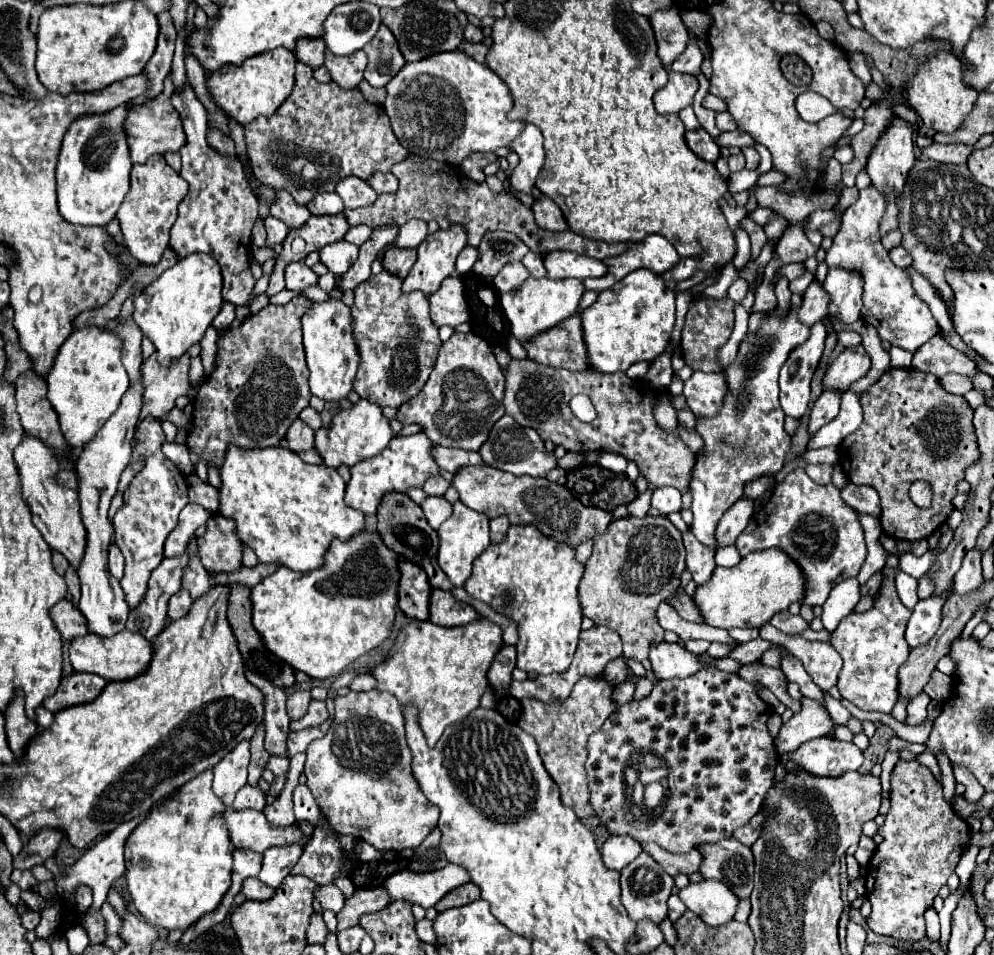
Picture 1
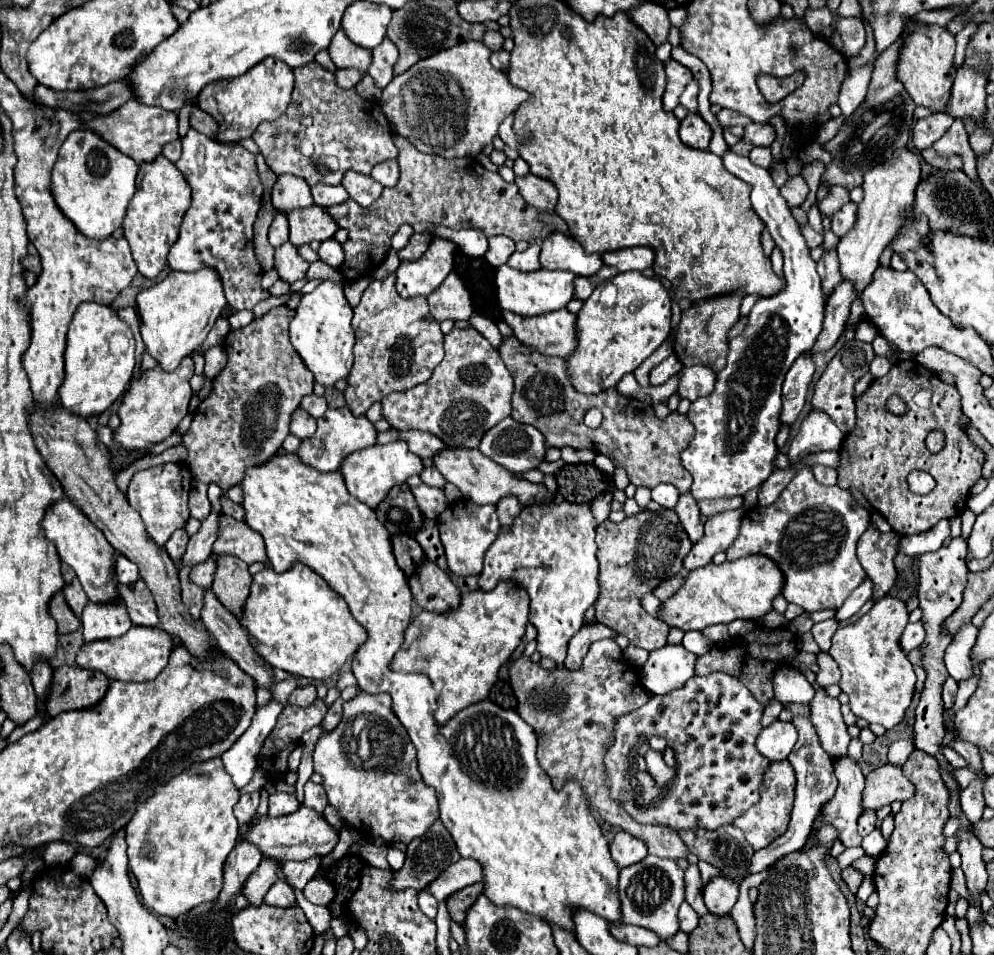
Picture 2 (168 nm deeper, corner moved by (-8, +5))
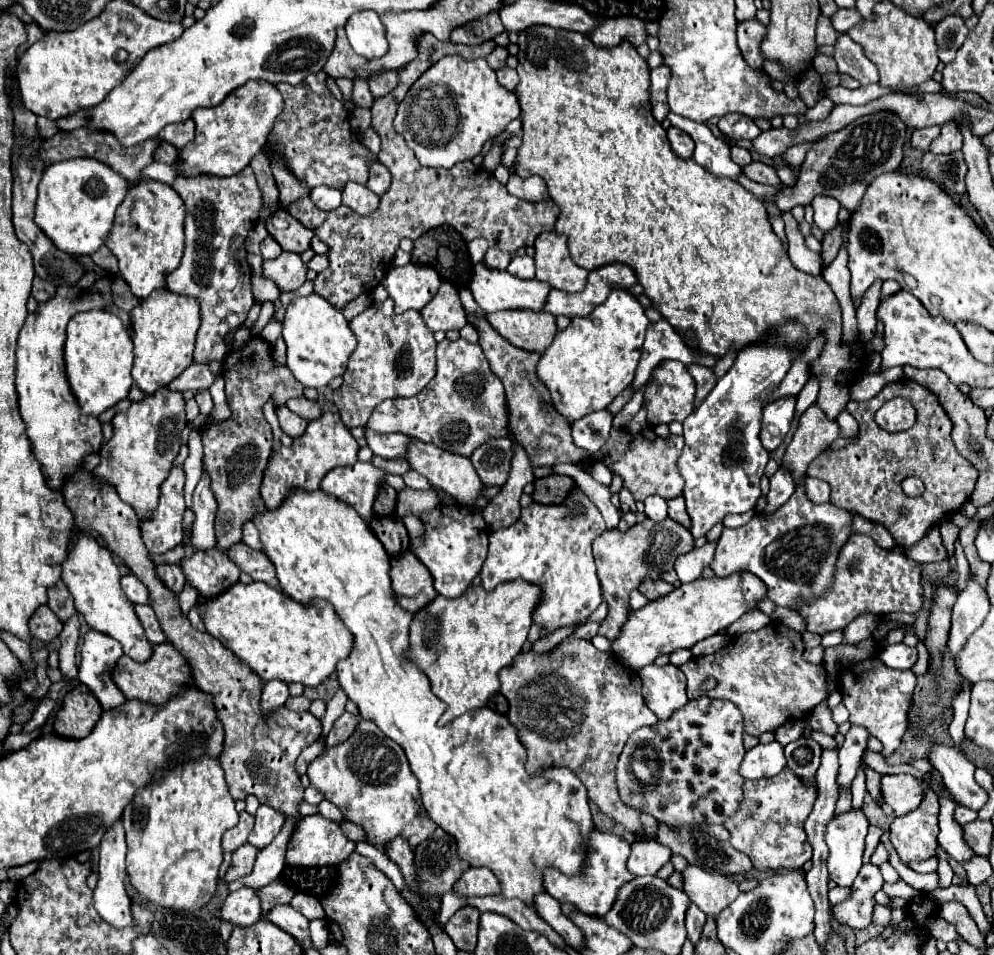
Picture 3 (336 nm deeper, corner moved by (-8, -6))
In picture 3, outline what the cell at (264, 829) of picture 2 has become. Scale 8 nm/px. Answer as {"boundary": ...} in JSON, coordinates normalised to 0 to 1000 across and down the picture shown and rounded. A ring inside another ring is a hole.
{"boundary":[[[314,853],[314,855],[304,855],[298,864],[298,870],[292,876],[290,893],[288,893],[288,904],[290,906],[302,906],[302,908],[324,908],[324,906],[338,906],[344,904],[354,891],[358,889],[358,883],[352,881],[340,862],[324,855],[324,853]]]}

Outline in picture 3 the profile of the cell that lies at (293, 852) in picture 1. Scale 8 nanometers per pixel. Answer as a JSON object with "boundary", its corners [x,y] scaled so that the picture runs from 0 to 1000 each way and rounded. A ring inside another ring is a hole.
{"boundary":[[[243,929],[239,933],[231,933],[221,952],[221,962],[237,971],[256,969],[262,962],[262,943],[258,943],[258,931]]]}

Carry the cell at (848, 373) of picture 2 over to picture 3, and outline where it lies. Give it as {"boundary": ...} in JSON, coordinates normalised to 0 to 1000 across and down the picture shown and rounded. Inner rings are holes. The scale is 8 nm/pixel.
{"boundary":[[[815,424],[805,437],[797,464],[793,466],[791,476],[787,481],[787,489],[793,495],[797,495],[801,508],[811,497],[811,489],[815,487],[815,483],[829,470],[833,470],[841,460],[843,460],[843,443],[833,441],[821,424]]]}

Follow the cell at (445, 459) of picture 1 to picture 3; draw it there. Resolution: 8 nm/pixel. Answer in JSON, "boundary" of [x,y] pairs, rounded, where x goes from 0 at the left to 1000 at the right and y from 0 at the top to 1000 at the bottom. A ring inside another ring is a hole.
{"boundary":[[[366,449],[366,458],[370,468],[374,470],[376,476],[386,479],[386,481],[396,481],[396,479],[408,479],[408,470],[410,470],[410,458],[402,455],[402,453],[392,453],[392,455],[384,455],[378,453],[374,449]]]}

